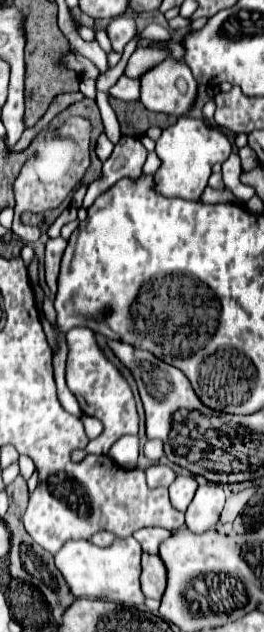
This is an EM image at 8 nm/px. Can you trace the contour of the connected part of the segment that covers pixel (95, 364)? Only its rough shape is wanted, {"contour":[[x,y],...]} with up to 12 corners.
{"contour":[[89,327],[67,333],[67,387],[103,433],[72,453],[107,455],[137,435],[129,383]]}

